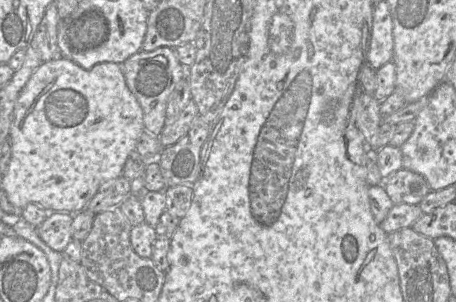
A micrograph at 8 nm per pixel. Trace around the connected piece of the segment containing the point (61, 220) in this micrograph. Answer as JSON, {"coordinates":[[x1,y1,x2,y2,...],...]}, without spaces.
{"coordinates":[[49,212,37,227,40,239,56,252,62,253,72,239,74,214]]}

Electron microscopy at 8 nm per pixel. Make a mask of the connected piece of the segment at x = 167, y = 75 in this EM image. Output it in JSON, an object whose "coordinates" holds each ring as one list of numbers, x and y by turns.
{"coordinates":[[159,47,150,52,140,50,119,65,122,67,129,90,142,108,145,130,160,135,166,124,168,100,176,84,187,76,187,69,179,62,171,47]]}

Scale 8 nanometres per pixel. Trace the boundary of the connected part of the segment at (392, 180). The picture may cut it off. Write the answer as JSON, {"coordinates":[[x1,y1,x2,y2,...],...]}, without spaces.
{"coordinates":[[404,168,384,179,384,189,394,204,412,205,419,205,431,191,422,175]]}

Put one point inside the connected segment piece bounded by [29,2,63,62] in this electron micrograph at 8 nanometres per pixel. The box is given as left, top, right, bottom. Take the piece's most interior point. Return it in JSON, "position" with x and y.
{"position":[45,41]}

